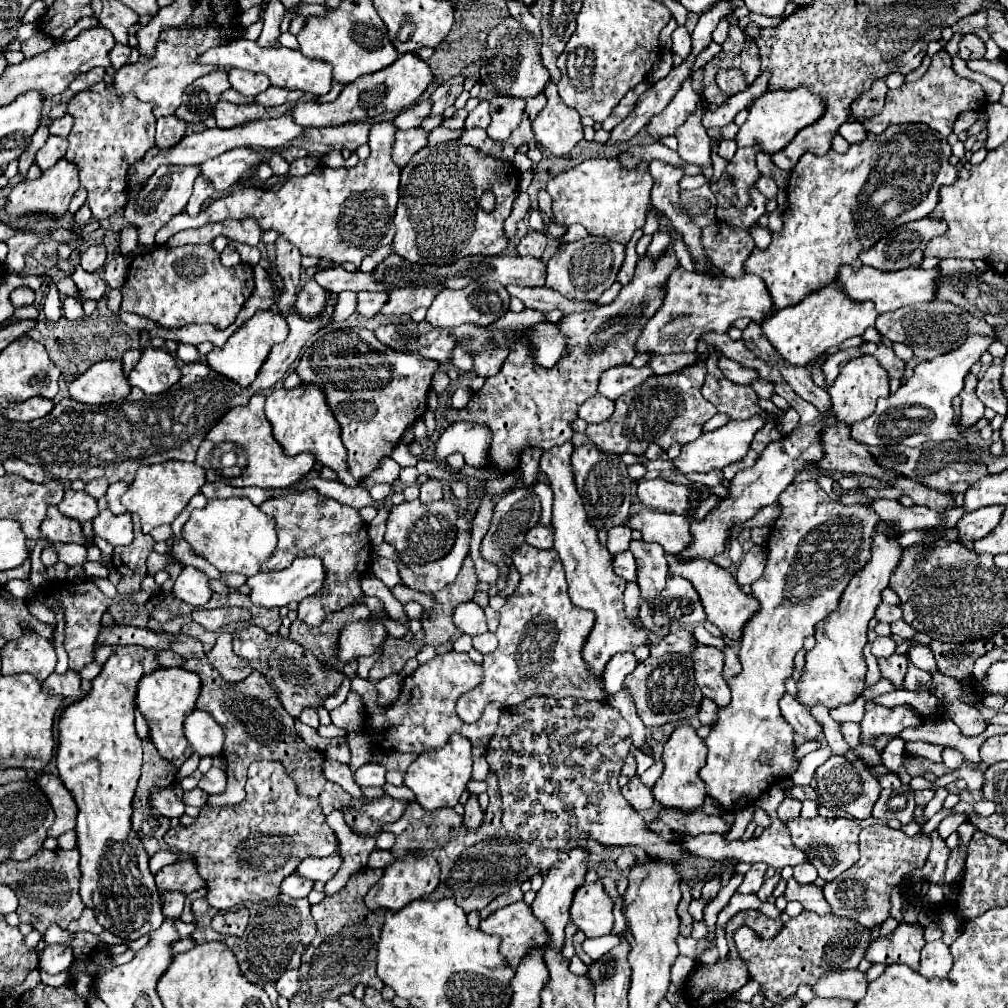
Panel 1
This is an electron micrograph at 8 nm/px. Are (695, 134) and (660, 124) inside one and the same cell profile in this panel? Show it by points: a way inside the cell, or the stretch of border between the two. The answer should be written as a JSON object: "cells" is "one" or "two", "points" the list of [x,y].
{"cells":"two","points":[[675,136],[679,127],[685,123],[689,115],[694,113],[699,106],[699,96],[695,93],[690,78]]}

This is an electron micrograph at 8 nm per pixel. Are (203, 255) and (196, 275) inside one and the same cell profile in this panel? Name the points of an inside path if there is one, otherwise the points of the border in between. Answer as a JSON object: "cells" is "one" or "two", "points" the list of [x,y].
{"cells":"one","points":[[198,265]]}

